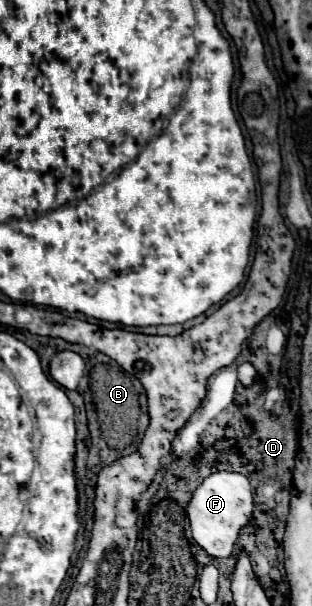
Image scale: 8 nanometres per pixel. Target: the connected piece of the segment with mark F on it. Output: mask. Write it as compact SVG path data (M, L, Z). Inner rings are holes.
M213 472L193 492L187 506L193 540L213 558L227 558L233 554L239 538L239 528L247 524L253 510L253 494L249 480L237 472Z

